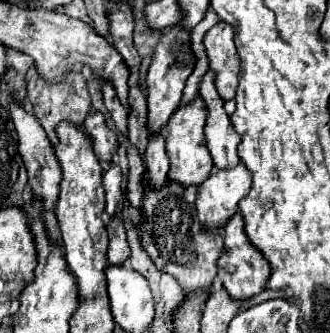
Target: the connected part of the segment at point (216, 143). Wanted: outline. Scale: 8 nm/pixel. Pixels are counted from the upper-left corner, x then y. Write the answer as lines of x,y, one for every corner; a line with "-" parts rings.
207,70
207,74
201,78
199,92
205,98
205,104
209,108
209,116
207,116
207,124
205,124
205,138
207,138
207,146
209,146
213,164
219,170
233,168
241,162
239,154
237,154
237,146
239,146
241,138
235,132
235,128
231,126
229,116
223,108
223,100
217,94
213,70

